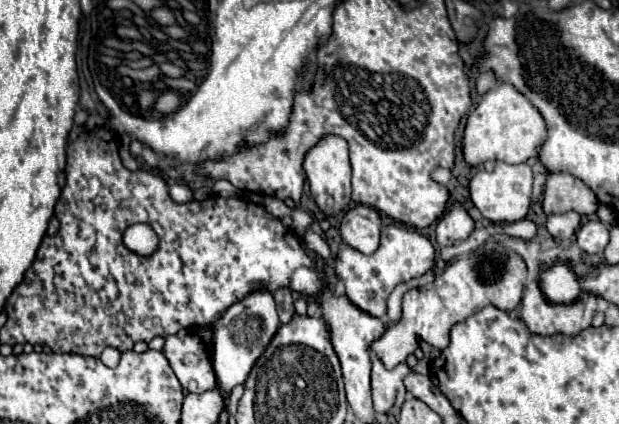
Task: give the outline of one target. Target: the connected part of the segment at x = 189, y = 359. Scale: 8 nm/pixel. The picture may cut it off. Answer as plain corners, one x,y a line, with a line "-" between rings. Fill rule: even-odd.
210,328
180,330
166,338
164,354
184,390
200,394
216,388
216,376
210,364
210,344

